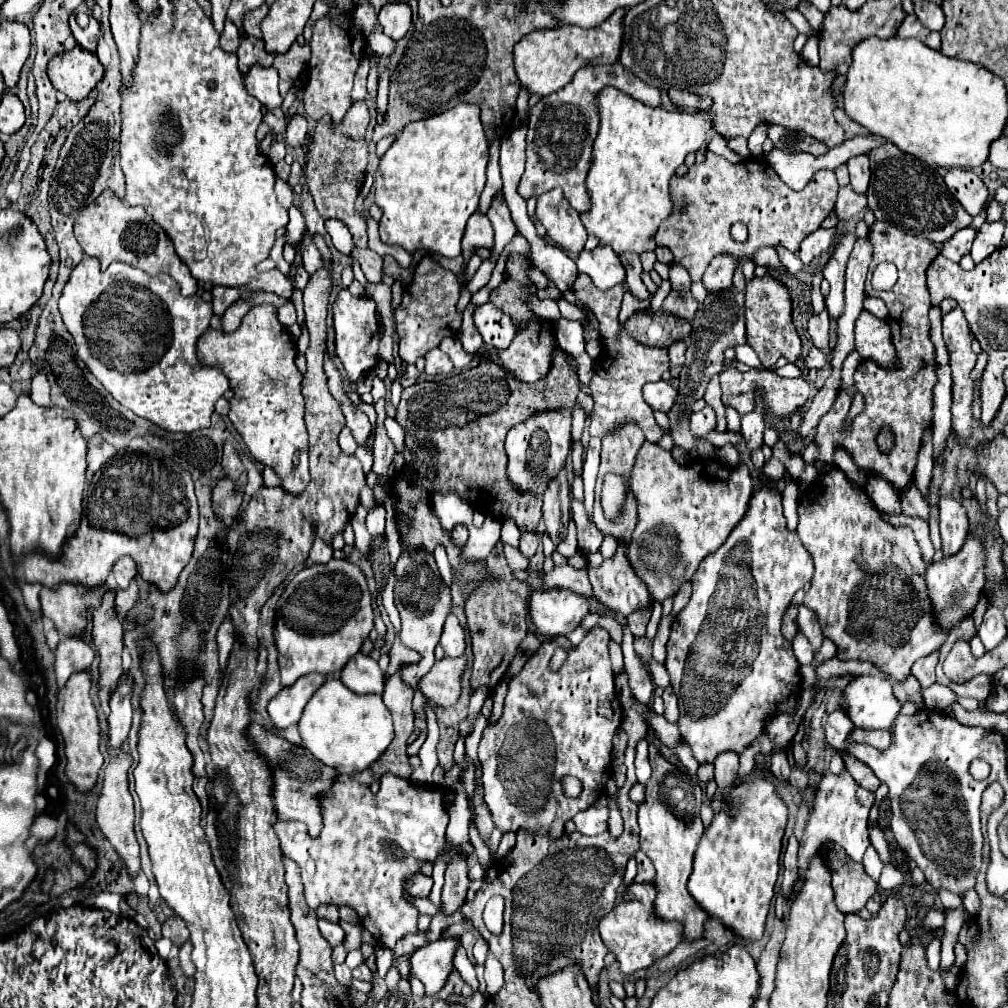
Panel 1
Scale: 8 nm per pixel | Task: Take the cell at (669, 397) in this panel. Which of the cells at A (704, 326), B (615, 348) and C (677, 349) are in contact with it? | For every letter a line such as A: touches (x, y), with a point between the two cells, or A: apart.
A: touches (675, 400)
B: touches (643, 396)
C: apart

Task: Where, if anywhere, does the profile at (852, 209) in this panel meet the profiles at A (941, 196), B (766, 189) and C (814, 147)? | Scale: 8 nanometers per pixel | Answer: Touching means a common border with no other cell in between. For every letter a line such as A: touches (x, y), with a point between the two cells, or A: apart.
A: touches (866, 201)
B: touches (836, 197)
C: apart

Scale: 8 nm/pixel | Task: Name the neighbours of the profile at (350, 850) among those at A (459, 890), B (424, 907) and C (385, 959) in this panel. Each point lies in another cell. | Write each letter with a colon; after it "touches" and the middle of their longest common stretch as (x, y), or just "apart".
A: touches (456, 857)
B: touches (406, 898)
C: touches (384, 946)

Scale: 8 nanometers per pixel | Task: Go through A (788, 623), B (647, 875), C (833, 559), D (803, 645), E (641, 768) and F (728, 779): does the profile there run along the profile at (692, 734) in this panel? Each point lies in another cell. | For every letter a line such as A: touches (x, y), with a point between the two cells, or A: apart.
A: touches (783, 614)
B: apart
C: touches (809, 553)
D: touches (793, 652)
E: apart
F: touches (724, 751)

